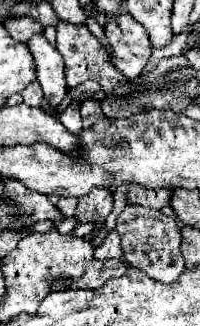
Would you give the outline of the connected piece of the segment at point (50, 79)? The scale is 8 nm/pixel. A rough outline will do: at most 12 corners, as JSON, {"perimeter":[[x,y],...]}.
{"perimeter":[[44,35],[28,41],[50,113],[66,99],[64,61]]}

